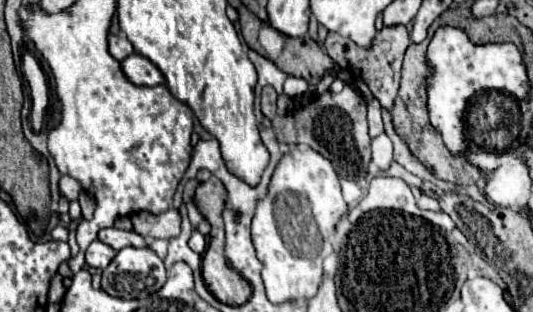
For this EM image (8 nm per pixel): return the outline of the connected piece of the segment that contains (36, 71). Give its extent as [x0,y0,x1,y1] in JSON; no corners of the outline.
[22,54,50,132]

